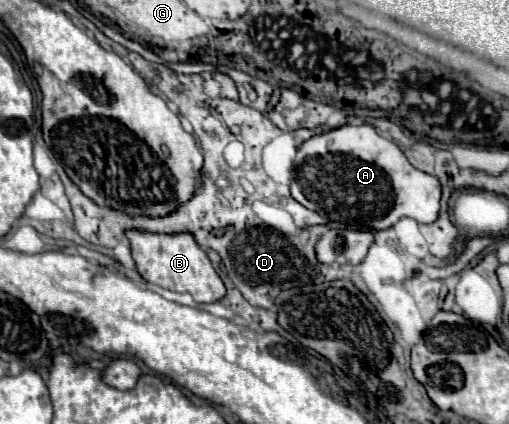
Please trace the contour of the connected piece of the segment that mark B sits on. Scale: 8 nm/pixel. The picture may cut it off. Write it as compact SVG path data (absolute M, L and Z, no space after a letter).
M128 231L126 235L132 243L132 259L136 261L136 269L144 281L176 293L190 293L196 303L216 303L226 295L222 279L218 277L210 259L198 247L198 243L190 233L156 235L156 233Z

